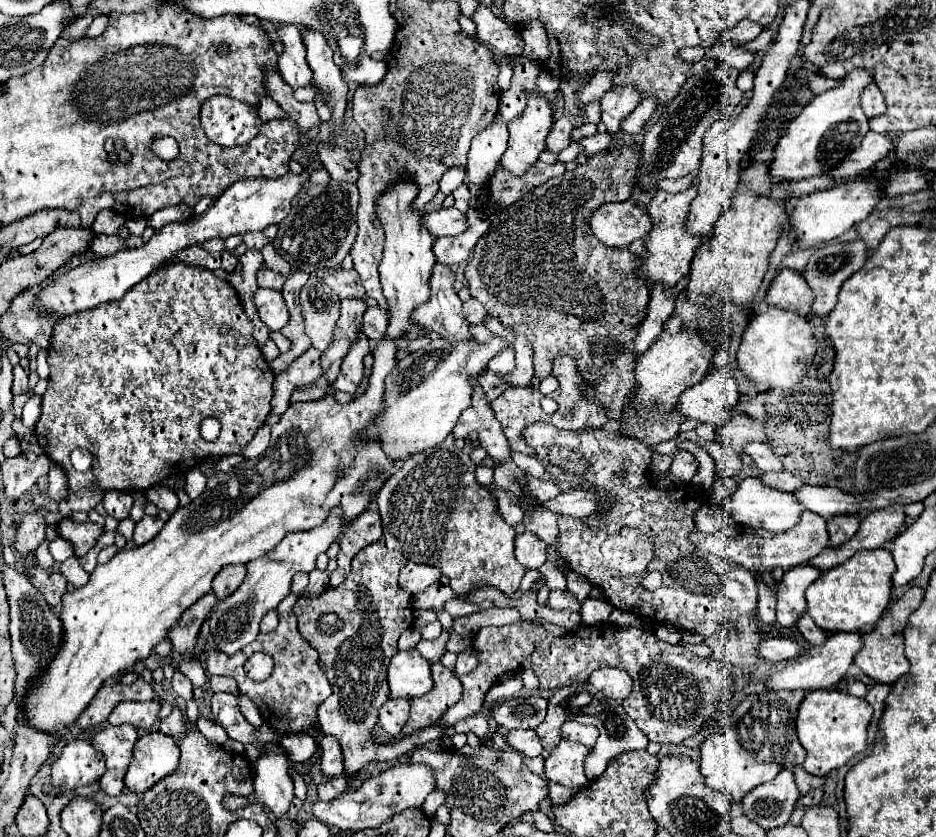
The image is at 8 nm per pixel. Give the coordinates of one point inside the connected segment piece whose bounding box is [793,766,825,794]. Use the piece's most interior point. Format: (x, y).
(806, 782)

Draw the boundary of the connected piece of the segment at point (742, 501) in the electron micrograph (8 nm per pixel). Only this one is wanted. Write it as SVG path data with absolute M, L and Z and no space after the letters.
M757 476L741 480L741 484L739 484L737 492L733 494L729 506L733 510L733 520L737 524L751 526L751 528L765 528L765 530L771 530L771 532L785 532L785 530L793 528L795 524L799 524L801 514L805 512L805 506L799 504L797 498L791 492L771 488L771 486L763 484L761 478L757 478Z

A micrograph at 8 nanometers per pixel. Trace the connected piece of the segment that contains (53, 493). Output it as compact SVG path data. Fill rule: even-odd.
M51 464L49 468L49 488L45 494L49 494L55 502L61 502L67 496L67 476L65 472L59 468L59 464Z

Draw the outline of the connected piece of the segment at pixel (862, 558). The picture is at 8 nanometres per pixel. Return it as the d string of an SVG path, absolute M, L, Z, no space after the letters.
M861 550L847 562L823 572L813 586L807 588L807 614L825 632L855 632L873 626L891 602L893 556L889 550Z

